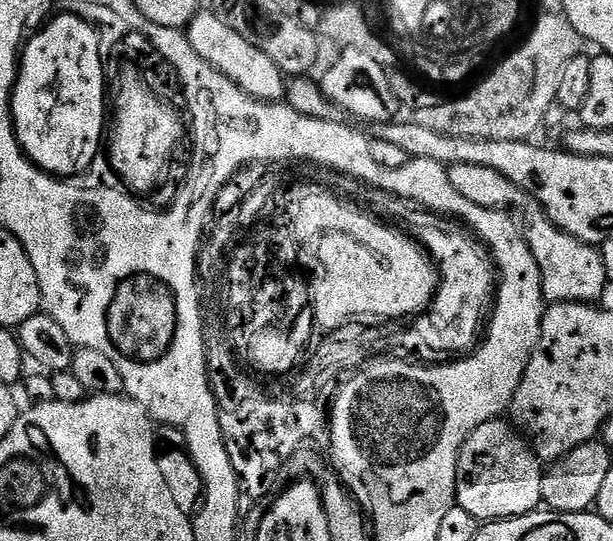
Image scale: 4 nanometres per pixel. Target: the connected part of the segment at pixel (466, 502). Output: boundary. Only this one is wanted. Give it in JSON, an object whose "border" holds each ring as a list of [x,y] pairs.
{"border":[[[506,419],[490,420],[468,434],[459,451],[456,505],[469,510],[469,514],[481,522],[524,516],[543,504],[544,471],[544,465],[530,444]]]}

